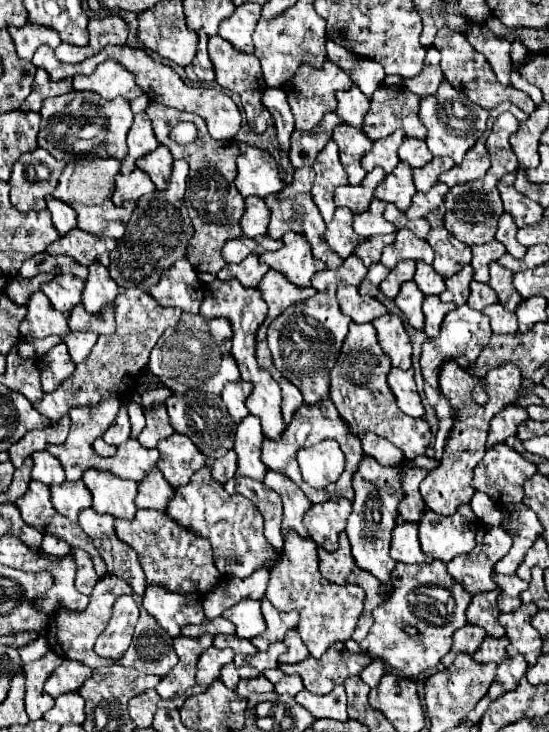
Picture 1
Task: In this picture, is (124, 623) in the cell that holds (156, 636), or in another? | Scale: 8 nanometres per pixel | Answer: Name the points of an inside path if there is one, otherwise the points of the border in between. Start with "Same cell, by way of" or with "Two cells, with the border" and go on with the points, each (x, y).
Two cells, with the border (117, 660), (128, 650), (130, 643), (132, 643), (132, 637), (134, 637), (134, 629), (136, 628), (136, 623), (138, 623), (139, 619)

